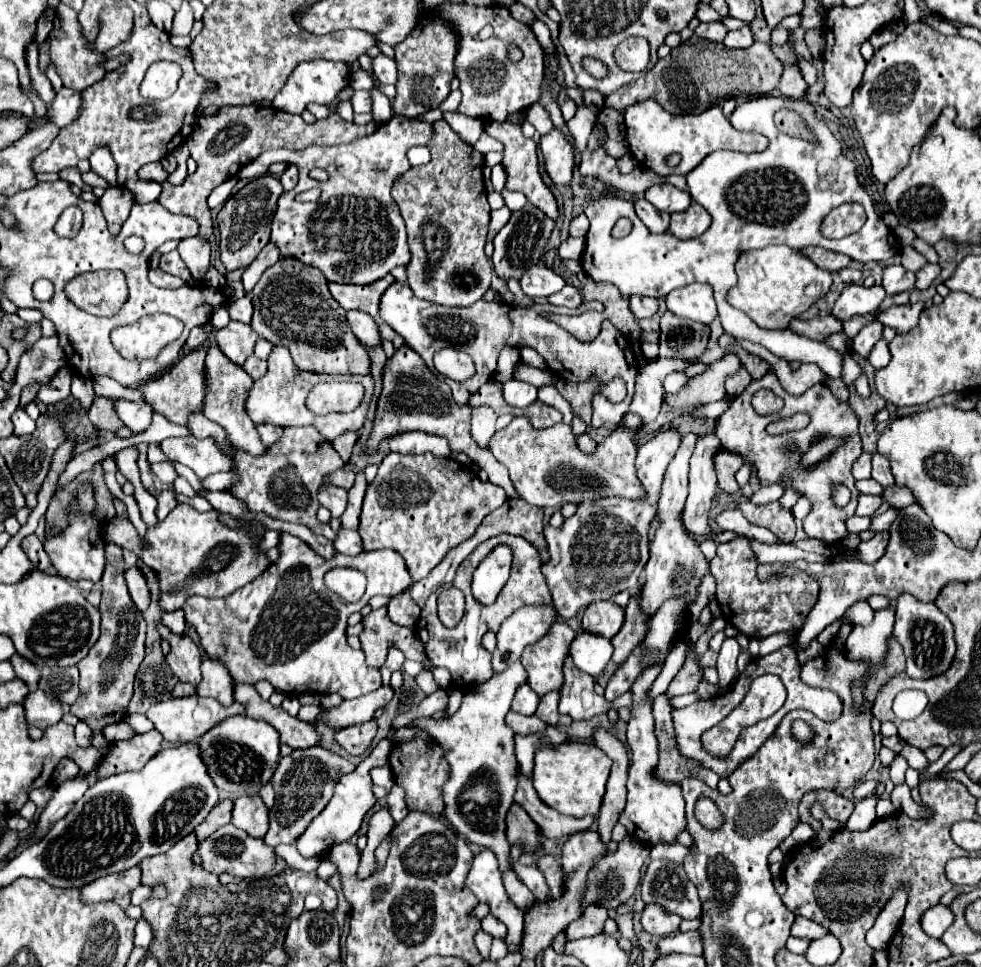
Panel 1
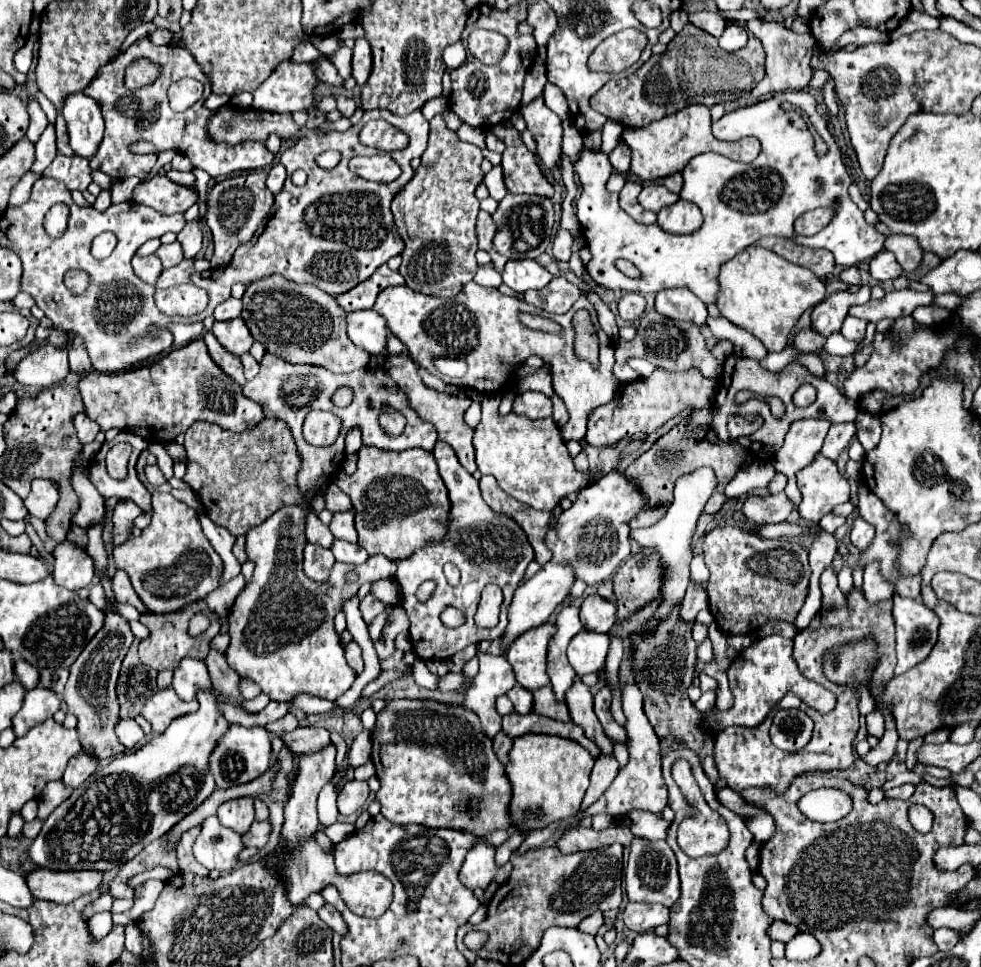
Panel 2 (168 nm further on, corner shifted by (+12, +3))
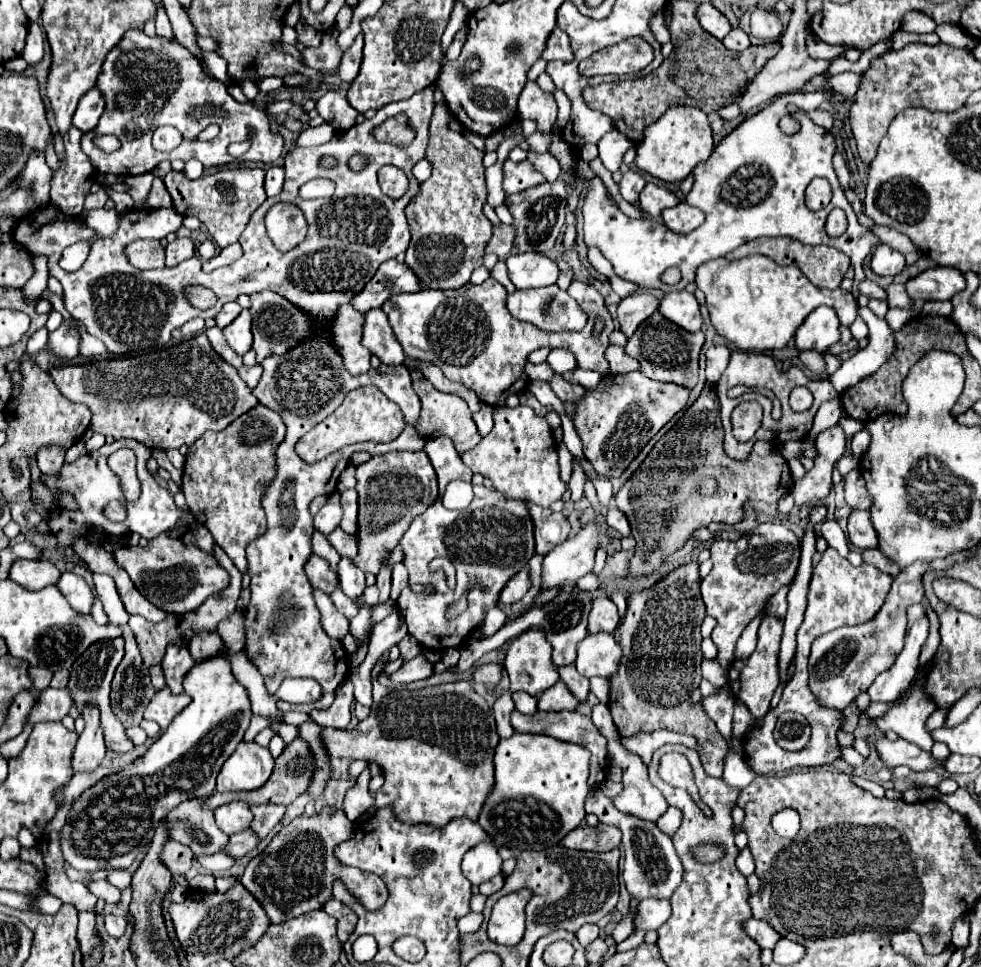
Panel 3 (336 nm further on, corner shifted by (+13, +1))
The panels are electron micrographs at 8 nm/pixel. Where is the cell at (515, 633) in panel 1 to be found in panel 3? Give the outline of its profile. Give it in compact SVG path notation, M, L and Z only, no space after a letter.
M590 521L574 537L556 545L544 557L542 589L574 587L580 577L592 571L594 557L600 547L600 523Z

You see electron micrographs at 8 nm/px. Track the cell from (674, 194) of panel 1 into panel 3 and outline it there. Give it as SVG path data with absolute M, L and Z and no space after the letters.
M648 183L642 193L640 193L640 209L644 213L648 213L650 217L660 217L660 213L668 207L676 207L678 205L678 197L670 191L666 191L664 187L658 187L654 183Z

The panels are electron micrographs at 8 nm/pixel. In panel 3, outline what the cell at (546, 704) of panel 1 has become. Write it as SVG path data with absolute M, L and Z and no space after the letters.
M556 683L554 687L546 689L540 697L538 697L538 709L540 711L562 711L562 709L576 709L580 705L580 701L568 691L568 687L564 687L564 683Z

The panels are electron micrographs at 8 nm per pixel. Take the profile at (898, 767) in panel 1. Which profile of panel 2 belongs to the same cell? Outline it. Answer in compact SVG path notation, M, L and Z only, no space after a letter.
M883 713L883 715L885 715L885 735L881 737L879 745L875 749L871 749L867 753L867 757L863 757L863 761L867 761L871 767L877 767L883 761L891 761L895 757L895 747L899 741L897 729L893 725L893 717L889 717L887 713Z

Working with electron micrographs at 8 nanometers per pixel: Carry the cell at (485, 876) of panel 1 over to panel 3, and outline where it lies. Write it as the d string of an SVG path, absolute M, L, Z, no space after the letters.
M482 841L474 845L462 859L462 873L472 885L480 885L494 875L502 873L502 859L498 855L498 849L492 841Z

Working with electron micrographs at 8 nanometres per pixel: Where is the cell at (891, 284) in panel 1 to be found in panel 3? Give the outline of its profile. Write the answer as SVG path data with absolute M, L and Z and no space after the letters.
M878 245L872 253L872 271L876 275L898 275L904 269L904 255L890 249L888 245Z

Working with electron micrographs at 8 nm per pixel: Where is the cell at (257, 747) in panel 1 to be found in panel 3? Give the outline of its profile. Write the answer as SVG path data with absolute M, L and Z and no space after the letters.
M242 741L224 763L216 789L218 791L254 791L262 787L274 767L274 759L266 747Z

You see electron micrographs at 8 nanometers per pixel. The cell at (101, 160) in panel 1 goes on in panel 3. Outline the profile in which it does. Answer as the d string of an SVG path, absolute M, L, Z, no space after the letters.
M92 87L92 91L88 91L88 93L80 99L72 123L74 123L76 127L80 127L82 133L92 131L92 129L96 127L100 115L102 115L102 111L104 111L104 97L100 95L100 89L98 89L98 87Z

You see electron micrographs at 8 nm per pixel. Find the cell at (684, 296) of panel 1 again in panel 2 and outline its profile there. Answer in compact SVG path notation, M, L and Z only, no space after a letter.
M665 289L657 293L655 309L675 321L691 321L695 325L705 325L707 319L707 305L697 299L695 293L689 289Z

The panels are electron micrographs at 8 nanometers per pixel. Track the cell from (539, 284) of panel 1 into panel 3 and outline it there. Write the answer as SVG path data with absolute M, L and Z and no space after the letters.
M516 253L506 259L508 275L516 289L548 287L558 281L560 269L554 259L542 253Z

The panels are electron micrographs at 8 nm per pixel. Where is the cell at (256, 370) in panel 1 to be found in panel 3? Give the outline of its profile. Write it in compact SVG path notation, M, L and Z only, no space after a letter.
M242 365L240 369L238 369L238 373L240 373L240 377L248 383L248 387L256 387L258 385L258 381L260 381L260 375L262 375L262 367L260 365L254 365L254 367L246 367L246 365Z

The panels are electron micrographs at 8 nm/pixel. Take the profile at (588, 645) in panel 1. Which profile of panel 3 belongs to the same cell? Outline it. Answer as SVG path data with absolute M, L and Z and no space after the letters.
M612 633L586 635L578 643L576 669L584 677L612 677L620 665L620 645Z

